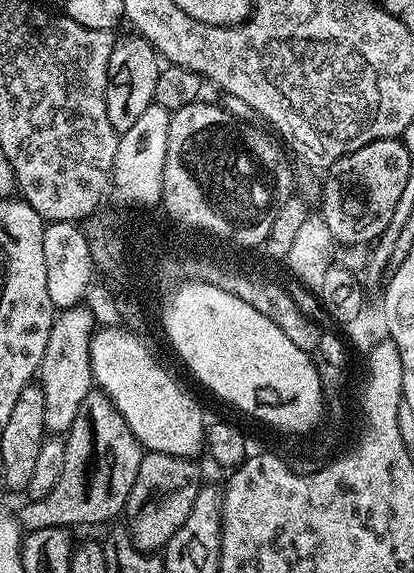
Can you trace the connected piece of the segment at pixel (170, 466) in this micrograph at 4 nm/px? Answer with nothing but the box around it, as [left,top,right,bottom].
[126,451,202,553]

